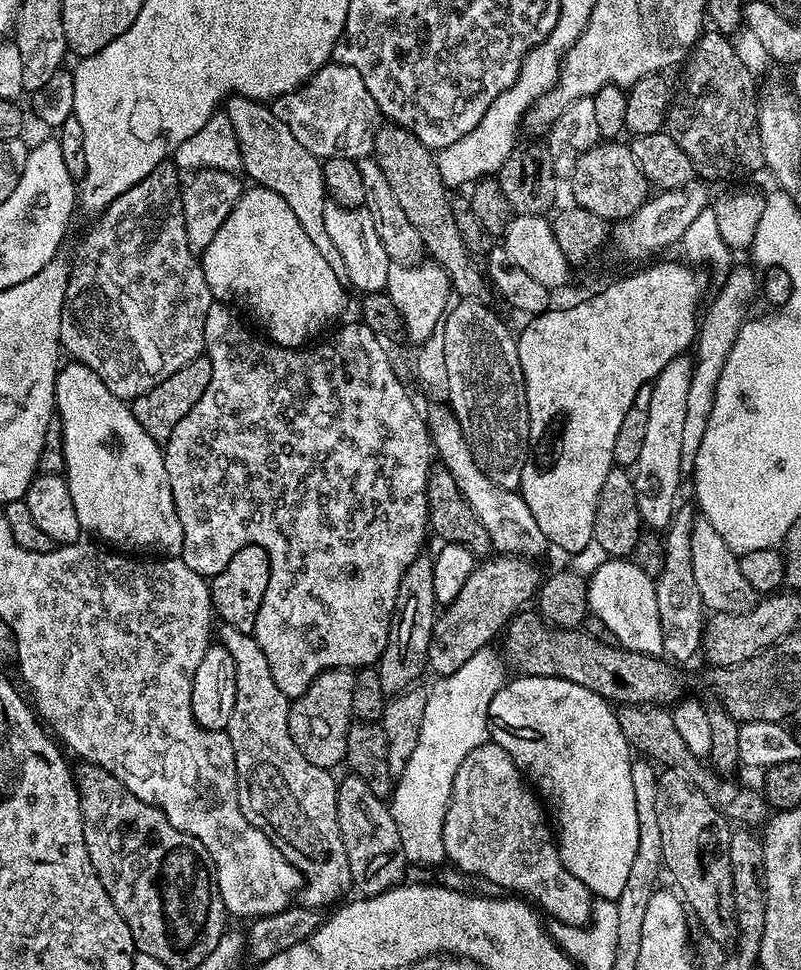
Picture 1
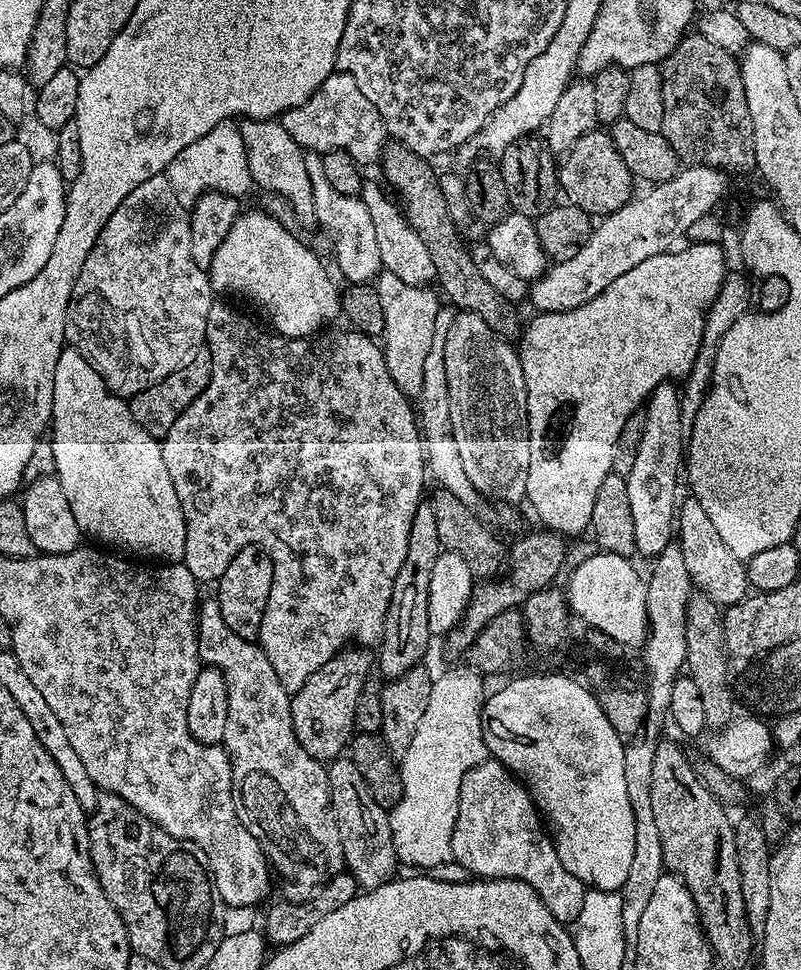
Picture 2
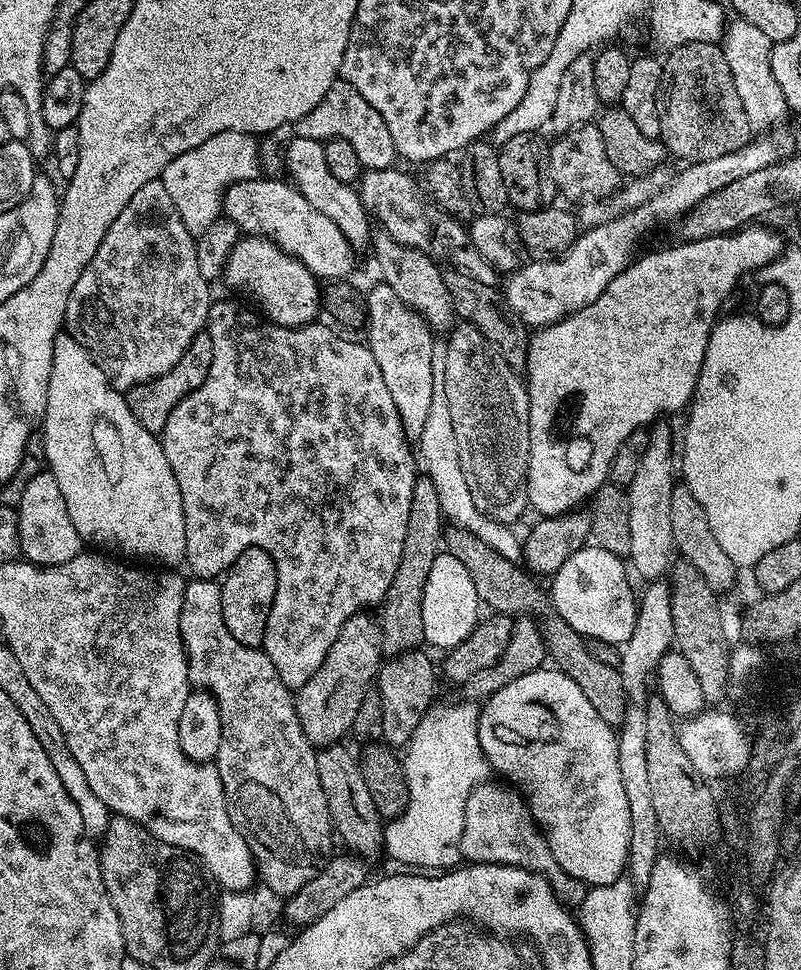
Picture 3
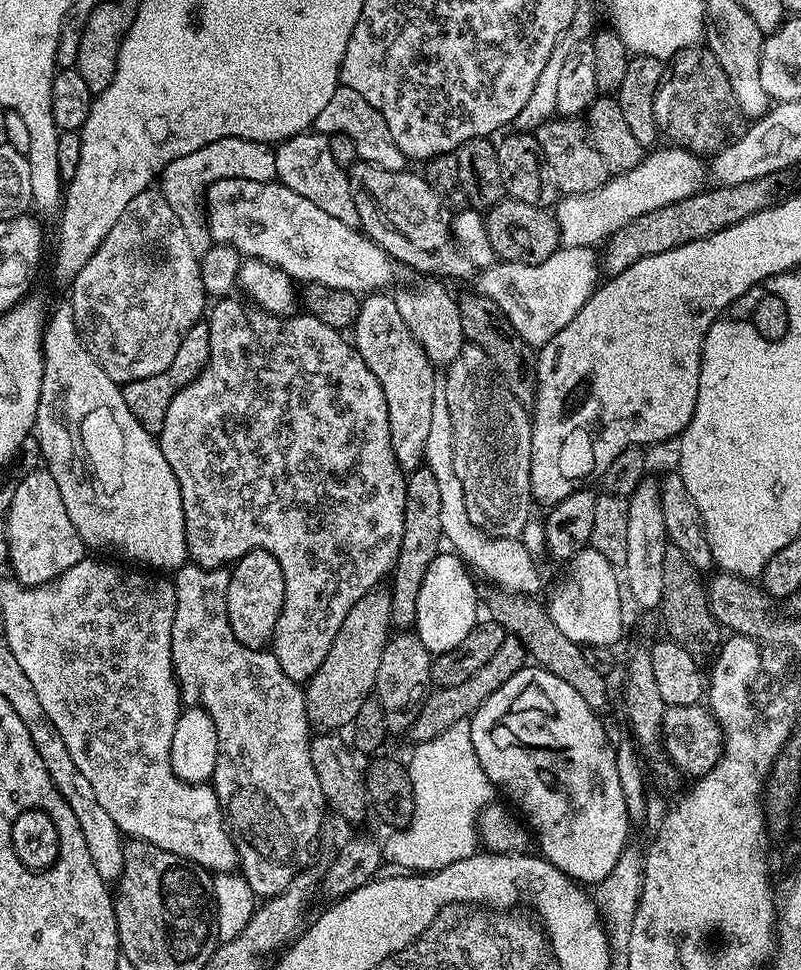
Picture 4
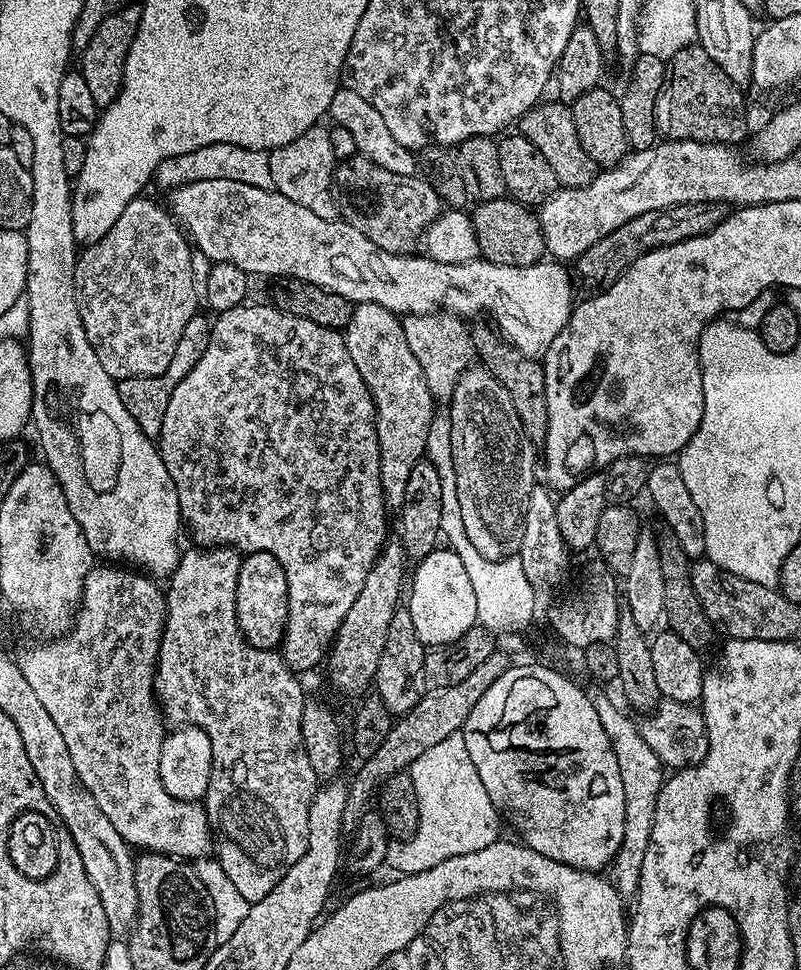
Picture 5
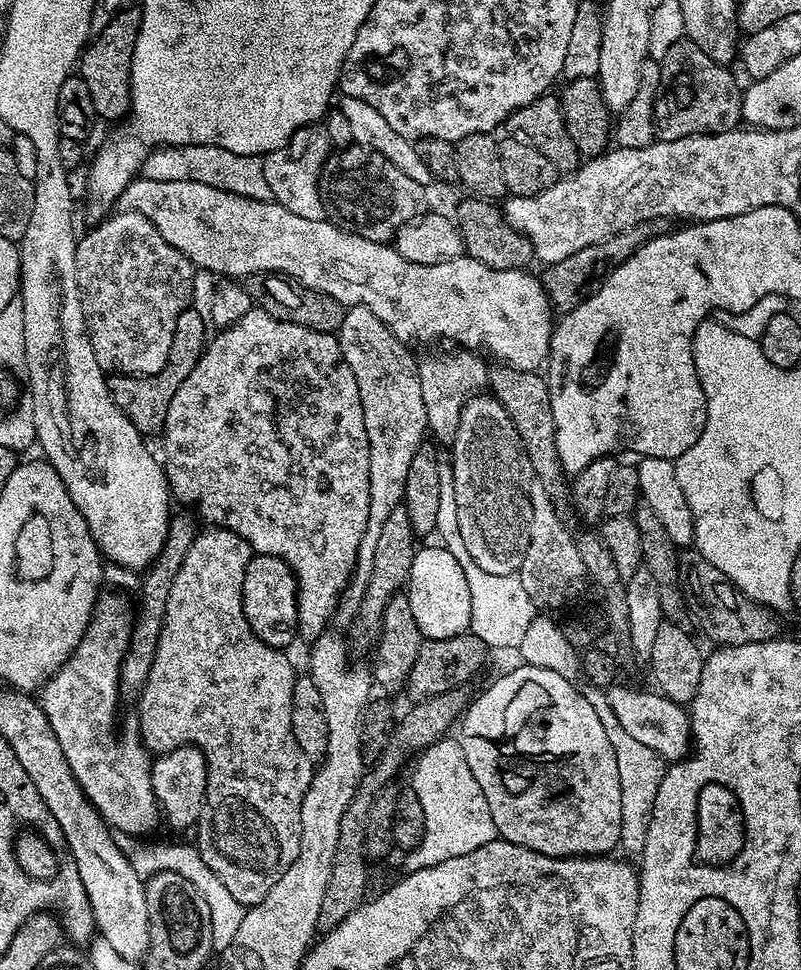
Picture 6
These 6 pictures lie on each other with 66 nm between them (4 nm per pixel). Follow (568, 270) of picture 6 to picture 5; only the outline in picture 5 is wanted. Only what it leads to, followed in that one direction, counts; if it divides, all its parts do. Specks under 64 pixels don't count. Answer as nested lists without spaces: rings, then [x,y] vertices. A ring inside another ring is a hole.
[[[679,204],[662,210],[649,210],[647,214],[638,214],[638,218],[630,218],[630,222],[618,226],[606,238],[598,238],[590,250],[586,250],[574,261],[574,276],[589,293],[595,294],[612,285],[616,279],[642,254],[650,254],[650,250],[658,250],[662,246],[674,246],[674,242],[686,242],[686,238],[698,238],[714,226],[724,221],[726,208],[723,204]]]

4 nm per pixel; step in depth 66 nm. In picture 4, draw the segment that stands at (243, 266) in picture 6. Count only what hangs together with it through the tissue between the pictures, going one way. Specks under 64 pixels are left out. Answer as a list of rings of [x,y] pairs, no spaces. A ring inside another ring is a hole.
[[[222,178],[208,187],[208,191],[204,194],[202,207],[206,213],[206,227],[209,237],[215,243],[232,245],[240,253],[241,257],[264,260],[268,264],[273,264],[274,267],[282,269],[287,276],[292,277],[293,281],[296,282],[321,284],[323,288],[350,290],[357,294],[371,294],[387,289],[387,284],[395,278],[396,271],[398,271],[392,257],[386,255],[373,240],[360,231],[359,227],[347,224],[346,222],[338,222],[338,218],[330,218],[330,214],[326,214],[326,210],[318,210],[318,206],[314,206],[314,202],[310,202],[310,198],[302,198],[302,194],[294,194],[294,190],[290,190],[279,182],[250,182],[246,178]],[[561,246],[546,262],[510,264],[497,262],[479,273],[479,295],[490,298],[502,310],[510,326],[534,350],[543,348],[584,303],[591,298],[602,276],[602,264],[595,247]]]

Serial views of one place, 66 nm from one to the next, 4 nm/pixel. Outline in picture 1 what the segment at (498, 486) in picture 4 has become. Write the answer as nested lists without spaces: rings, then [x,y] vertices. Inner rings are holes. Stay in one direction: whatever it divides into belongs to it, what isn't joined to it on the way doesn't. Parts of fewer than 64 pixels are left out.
[[[457,299],[449,307],[443,321],[446,338],[446,371],[450,377],[447,403],[458,418],[462,434],[472,452],[474,462],[498,486],[517,491],[522,466],[528,457],[528,403],[522,366],[518,362],[516,336],[479,300]]]

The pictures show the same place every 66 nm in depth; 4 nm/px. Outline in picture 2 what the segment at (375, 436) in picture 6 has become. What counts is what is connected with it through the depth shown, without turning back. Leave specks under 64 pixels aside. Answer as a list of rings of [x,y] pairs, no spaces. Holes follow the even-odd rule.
[[[385,271],[376,277],[374,287],[384,319],[382,347],[386,370],[390,370],[390,378],[394,378],[398,390],[402,390],[405,396],[419,397],[422,390],[422,366],[426,363],[430,342],[434,342],[438,335],[436,319],[440,316],[441,297],[435,287],[407,284]]]

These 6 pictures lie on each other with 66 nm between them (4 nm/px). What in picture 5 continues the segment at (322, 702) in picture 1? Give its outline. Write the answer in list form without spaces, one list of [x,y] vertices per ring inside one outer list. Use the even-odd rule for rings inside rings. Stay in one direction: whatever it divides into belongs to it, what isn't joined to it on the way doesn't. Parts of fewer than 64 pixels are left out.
[[[399,538],[385,540],[380,557],[370,568],[370,574],[366,574],[362,590],[358,590],[358,598],[354,598],[350,610],[346,610],[346,618],[342,618],[342,626],[338,626],[336,639],[326,657],[328,676],[338,691],[359,697],[367,693],[375,681],[378,658],[386,647],[386,633],[390,631],[390,618],[394,618],[397,608],[401,607],[409,572],[410,561],[402,542]]]

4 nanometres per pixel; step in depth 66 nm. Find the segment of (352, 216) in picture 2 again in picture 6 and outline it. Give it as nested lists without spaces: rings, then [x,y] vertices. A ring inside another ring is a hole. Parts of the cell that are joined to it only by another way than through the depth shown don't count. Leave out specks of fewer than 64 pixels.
[[[317,122],[302,126],[288,139],[286,146],[263,157],[264,173],[272,191],[272,200],[286,206],[290,214],[299,214],[301,218],[325,219],[326,205],[320,193],[320,171],[332,151],[332,143],[323,123]]]

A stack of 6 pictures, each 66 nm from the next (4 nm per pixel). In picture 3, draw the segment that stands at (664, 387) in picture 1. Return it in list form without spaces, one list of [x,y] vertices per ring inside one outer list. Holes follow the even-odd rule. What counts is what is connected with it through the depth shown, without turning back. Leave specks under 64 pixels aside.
[[[660,423],[651,425],[648,432],[648,449],[638,462],[634,482],[630,482],[626,489],[630,502],[630,554],[627,559],[630,561],[631,571],[635,575],[637,572],[644,582],[659,581],[669,571],[674,559],[670,530],[670,494],[678,482],[678,476],[674,471],[672,432]]]

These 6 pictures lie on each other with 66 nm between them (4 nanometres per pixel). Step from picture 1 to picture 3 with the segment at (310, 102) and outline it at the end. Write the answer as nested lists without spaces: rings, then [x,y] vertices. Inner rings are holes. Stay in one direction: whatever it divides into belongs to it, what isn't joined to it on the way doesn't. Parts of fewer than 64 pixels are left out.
[[[337,82],[326,90],[326,98],[310,110],[294,126],[295,135],[302,138],[314,138],[318,141],[333,140],[342,138],[354,146],[354,151],[358,153],[358,162],[364,170],[382,170],[383,168],[393,167],[397,163],[398,157],[394,138],[390,138],[390,130],[386,130],[386,122],[382,122],[382,114],[354,90],[354,86],[343,82]]]

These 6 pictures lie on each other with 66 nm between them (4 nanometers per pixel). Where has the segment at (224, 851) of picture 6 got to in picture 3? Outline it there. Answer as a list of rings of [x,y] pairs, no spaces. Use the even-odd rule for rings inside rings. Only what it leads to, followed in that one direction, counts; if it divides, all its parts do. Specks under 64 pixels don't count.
[[[192,578],[185,583],[182,614],[180,615],[180,633],[184,639],[184,652],[188,656],[189,681],[197,689],[211,692],[212,697],[218,702],[218,710],[222,718],[222,742],[218,746],[218,754],[214,763],[218,774],[222,778],[230,822],[234,822],[236,829],[246,838],[262,884],[264,880],[265,886],[276,896],[282,895],[284,891],[288,894],[296,892],[306,881],[320,873],[327,866],[329,860],[332,859],[334,855],[334,849],[332,849],[332,840],[334,844],[334,829],[328,803],[326,802],[326,794],[322,790],[322,782],[318,782],[317,749],[304,736],[302,726],[298,722],[296,701],[293,693],[282,682],[282,678],[278,678],[278,670],[274,670],[274,662],[270,662],[270,658],[263,650],[260,648],[251,648],[250,646],[242,646],[242,642],[238,642],[238,638],[234,638],[234,634],[230,634],[230,630],[226,630],[226,618],[222,618],[222,590],[220,589],[220,584],[215,579]]]

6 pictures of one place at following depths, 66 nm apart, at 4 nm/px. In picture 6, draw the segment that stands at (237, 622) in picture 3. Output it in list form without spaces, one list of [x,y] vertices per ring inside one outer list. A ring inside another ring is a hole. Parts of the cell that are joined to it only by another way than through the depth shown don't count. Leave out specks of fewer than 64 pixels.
[[[253,555],[250,566],[246,566],[246,578],[242,578],[242,610],[250,630],[266,646],[288,650],[292,643],[297,643],[298,586],[295,574],[283,558]]]

